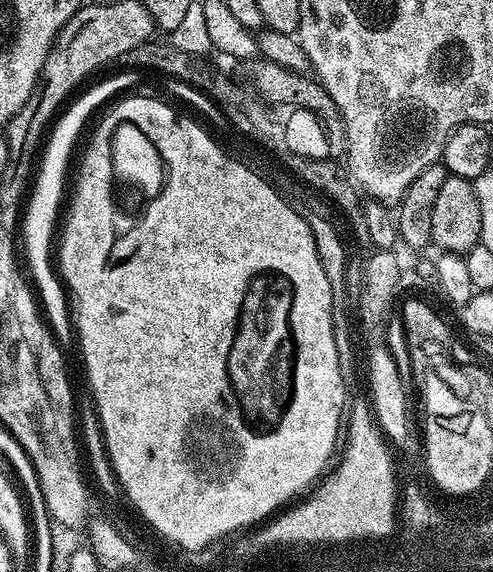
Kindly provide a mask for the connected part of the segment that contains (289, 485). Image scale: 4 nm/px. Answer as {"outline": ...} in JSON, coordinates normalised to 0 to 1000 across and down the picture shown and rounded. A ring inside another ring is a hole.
{"outline":[[[260,177],[247,184],[247,194],[266,206],[272,222],[280,222],[280,227],[288,229],[318,259],[318,264],[327,267],[337,297],[337,315],[333,329],[312,350],[308,379],[296,383],[280,409],[270,407],[268,411],[268,432],[276,432],[272,446],[262,455],[252,455],[243,463],[233,463],[227,477],[213,481],[211,505],[201,505],[189,519],[168,526],[164,533],[152,535],[150,575],[158,584],[158,596],[162,589],[162,610],[170,615],[170,645],[174,650],[187,652],[189,698],[185,699],[211,720],[211,743],[219,743],[219,771],[227,771],[227,787],[215,794],[215,799],[219,806],[227,806],[227,820],[235,825],[237,837],[243,839],[241,853],[252,864],[276,869],[276,883],[284,883],[284,890],[292,890],[292,897],[300,897],[300,904],[308,904],[308,911],[316,911],[316,918],[325,918],[325,925],[333,925],[333,932],[341,932],[341,939],[357,939],[357,946],[373,946],[373,953],[383,956],[398,953],[404,960],[422,960],[424,955],[438,949],[434,946],[442,944],[444,939],[454,939],[460,932],[467,932],[465,935],[477,934],[477,925],[495,928],[505,921],[525,920],[538,907],[550,906],[570,886],[582,885],[594,872],[606,871],[667,818],[673,794],[684,790],[682,762],[688,757],[692,762],[694,757],[694,729],[690,736],[690,726],[698,715],[702,664],[690,652],[688,621],[692,612],[680,607],[686,582],[677,573],[673,503],[669,502],[669,488],[657,484],[651,456],[641,455],[641,427],[625,406],[625,393],[617,383],[606,379],[580,353],[556,350],[552,337],[540,336],[535,323],[515,320],[507,313],[507,306],[491,306],[487,288],[471,288],[471,281],[454,281],[454,274],[434,271],[434,264],[426,264],[426,250],[418,243],[424,227],[416,220],[396,219],[381,205],[373,205],[365,212],[363,201],[333,177]]]}

